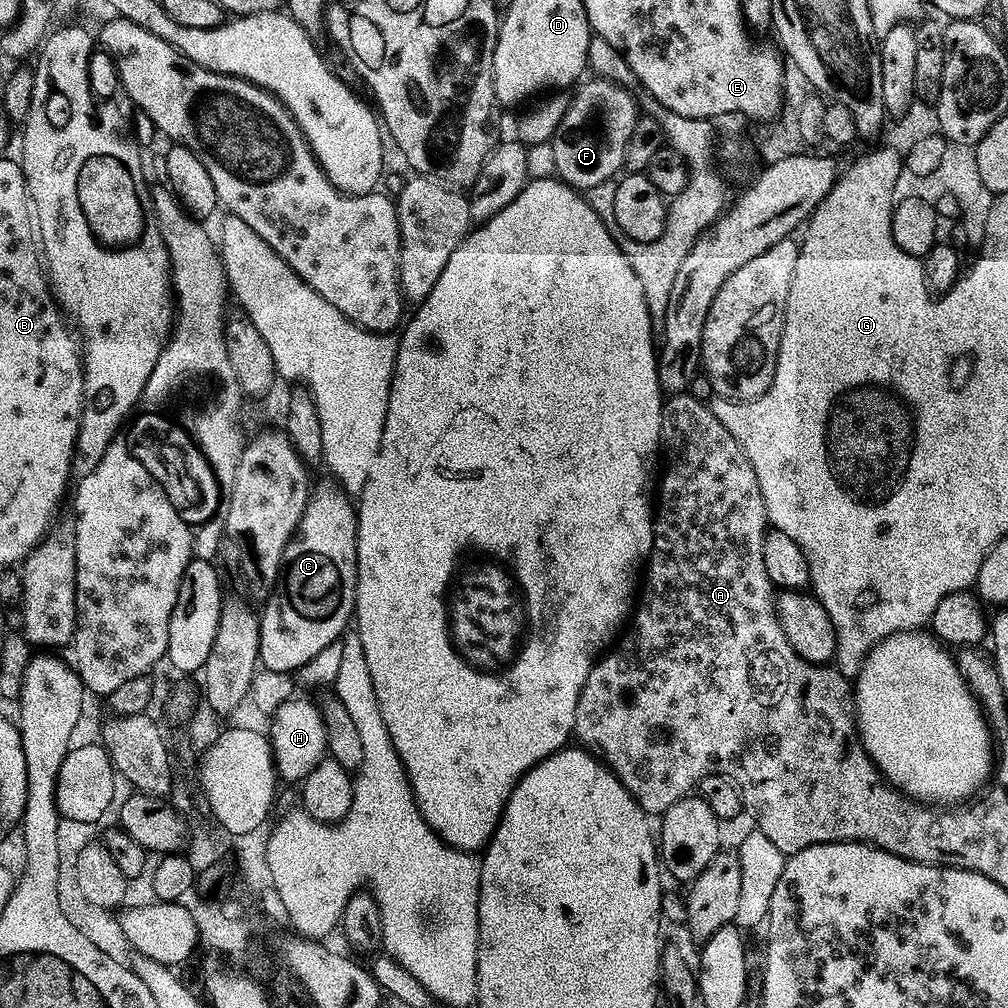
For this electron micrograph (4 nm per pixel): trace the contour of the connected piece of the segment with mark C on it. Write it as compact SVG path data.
M331 483L320 484L317 488L315 485L314 491L309 495L308 505L302 514L300 525L296 527L296 535L292 537L292 541L284 551L282 571L279 580L276 582L274 595L267 601L269 604L265 606L264 612L262 608L262 615L260 616L260 664L270 672L292 674L295 673L297 668L306 666L306 662L310 662L310 658L314 658L314 654L320 653L321 650L326 650L326 646L337 643L341 639L356 611L356 518L358 512L354 507L353 501L352 504L348 501L351 500L349 493L345 492L339 483Z

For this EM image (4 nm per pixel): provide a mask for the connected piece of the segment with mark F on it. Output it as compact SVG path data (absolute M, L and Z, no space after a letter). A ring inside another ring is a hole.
M585 79L575 89L577 92L571 94L565 116L550 141L552 164L556 167L555 175L577 190L587 190L609 183L624 168L626 150L630 146L630 138L634 134L638 119L638 100L629 89L611 80L591 79Z

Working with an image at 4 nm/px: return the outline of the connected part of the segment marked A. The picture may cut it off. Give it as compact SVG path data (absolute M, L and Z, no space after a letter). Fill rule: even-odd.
M672 394L663 401L660 438L663 455L668 455L668 465L665 468L663 465L658 480L658 507L652 522L652 551L648 553L638 603L626 631L615 647L605 651L596 661L580 691L574 729L575 739L580 739L577 740L579 747L607 764L646 814L663 814L680 799L687 797L707 776L726 776L736 783L743 807L756 823L753 824L755 831L774 842L782 853L806 850L806 846L815 844L845 842L871 844L873 848L888 852L888 792L892 785L884 779L860 743L860 733L854 723L854 696L850 691L849 677L843 676L834 666L807 664L790 646L790 642L786 642L786 634L782 634L782 626L776 616L774 589L762 563L762 542L770 525L754 466L750 466L742 446L734 434L730 434L730 430L718 422L711 407L687 394Z

